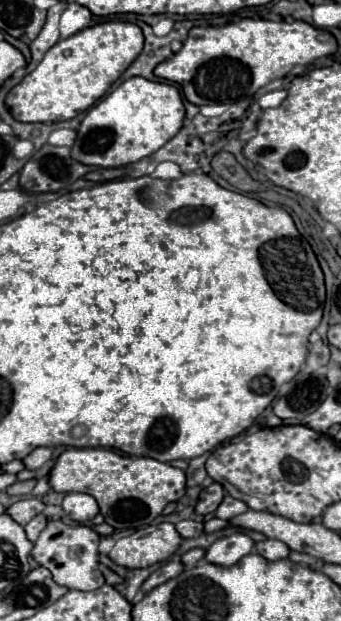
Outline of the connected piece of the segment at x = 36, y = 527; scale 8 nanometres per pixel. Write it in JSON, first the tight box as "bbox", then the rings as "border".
{"bbox":[25,513,47,541],"border":[[[43,513],[37,515],[35,519],[31,519],[31,521],[25,525],[27,539],[29,539],[29,541],[37,541],[37,537],[39,537],[39,533],[45,529],[45,525],[47,525],[47,517],[45,517]]]}

